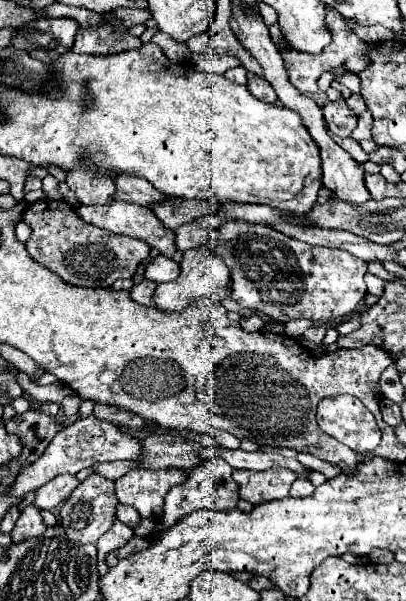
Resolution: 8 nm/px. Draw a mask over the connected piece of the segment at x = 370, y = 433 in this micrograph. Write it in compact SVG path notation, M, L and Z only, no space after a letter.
M340 394L324 398L318 404L316 420L326 434L360 454L374 450L380 442L380 430L372 412L356 396Z

